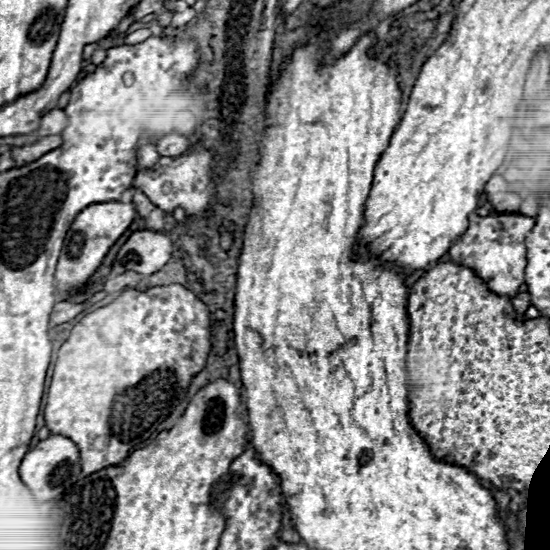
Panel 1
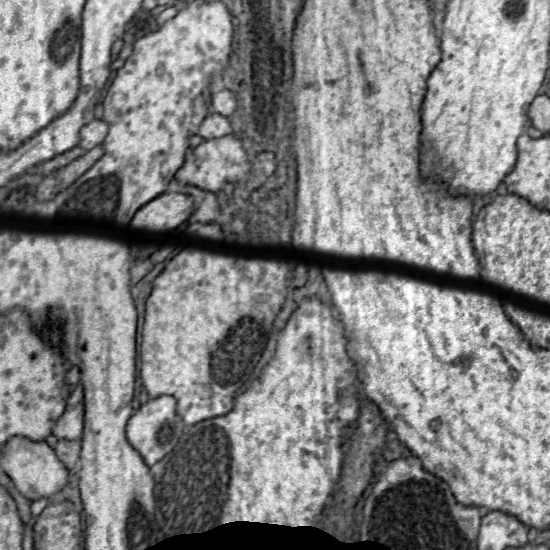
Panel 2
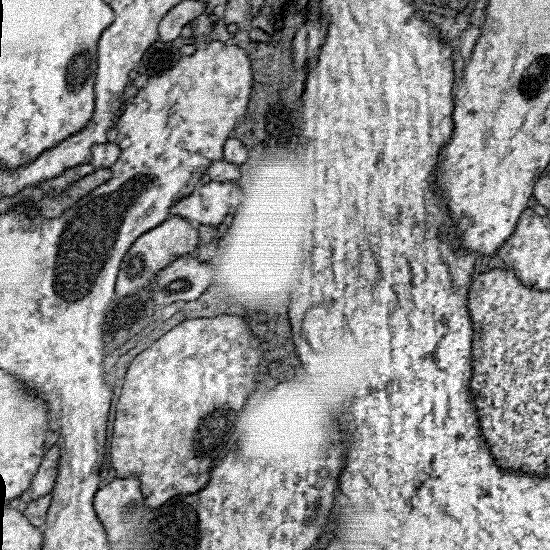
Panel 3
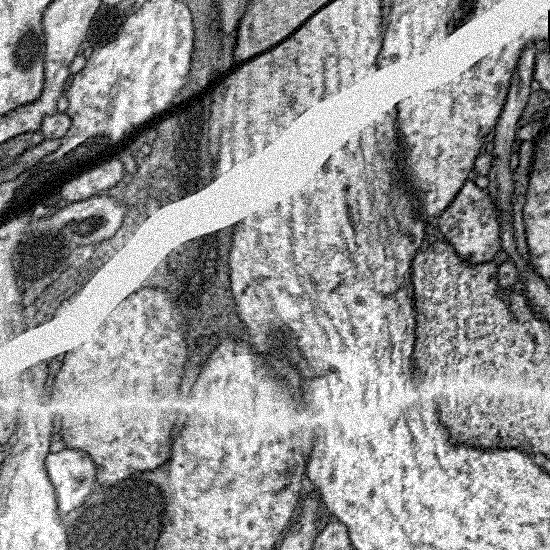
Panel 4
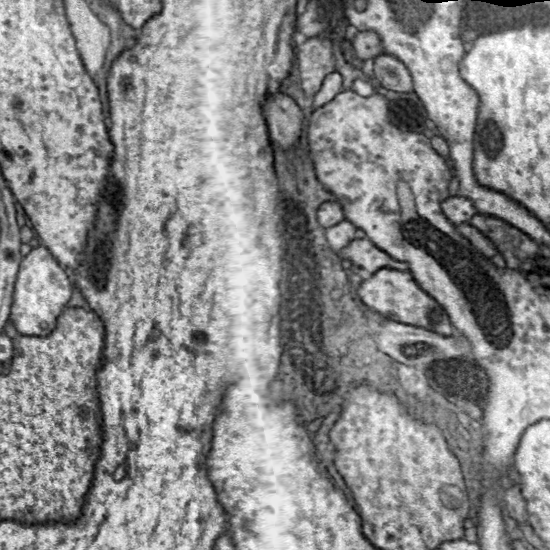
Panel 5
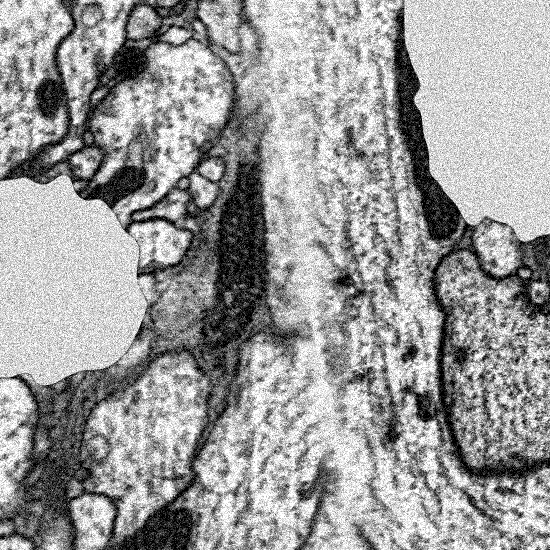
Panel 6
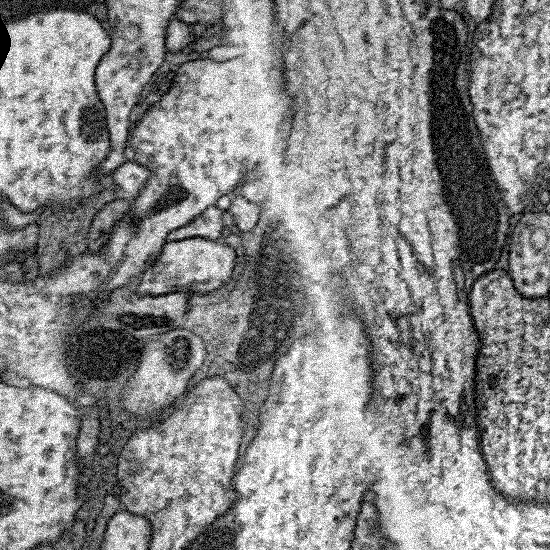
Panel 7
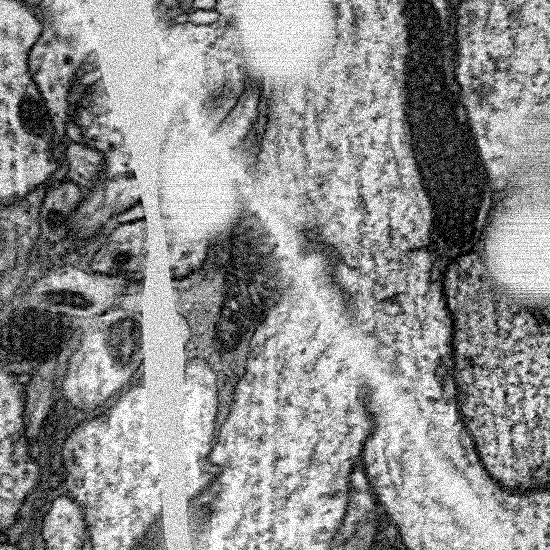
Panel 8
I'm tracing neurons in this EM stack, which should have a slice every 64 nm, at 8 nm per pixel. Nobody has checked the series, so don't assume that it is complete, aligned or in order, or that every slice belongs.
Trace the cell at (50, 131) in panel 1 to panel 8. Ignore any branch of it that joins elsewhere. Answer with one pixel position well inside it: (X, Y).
(86, 163)

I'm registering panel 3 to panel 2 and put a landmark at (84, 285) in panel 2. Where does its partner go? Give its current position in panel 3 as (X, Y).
(63, 358)

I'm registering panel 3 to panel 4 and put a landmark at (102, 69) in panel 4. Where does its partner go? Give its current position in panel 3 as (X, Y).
(154, 102)

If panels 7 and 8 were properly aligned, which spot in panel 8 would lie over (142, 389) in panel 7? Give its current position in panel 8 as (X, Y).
(89, 370)

